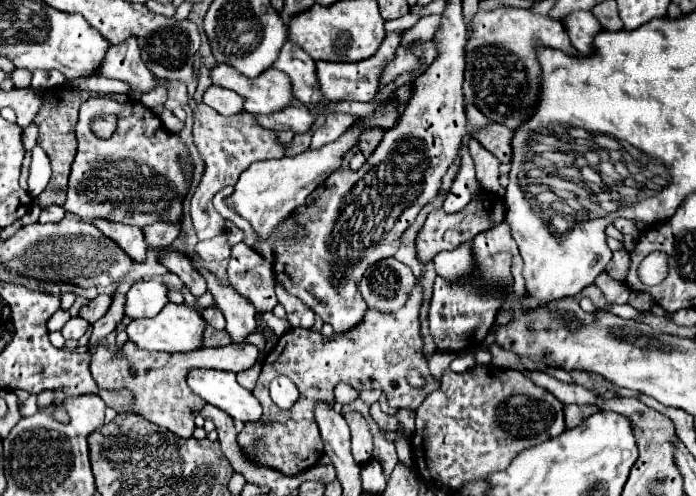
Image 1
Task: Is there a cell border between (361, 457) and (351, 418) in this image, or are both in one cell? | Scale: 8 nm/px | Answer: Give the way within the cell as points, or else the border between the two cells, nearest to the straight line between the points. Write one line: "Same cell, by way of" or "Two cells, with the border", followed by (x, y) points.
Same cell, by way of (359, 438)

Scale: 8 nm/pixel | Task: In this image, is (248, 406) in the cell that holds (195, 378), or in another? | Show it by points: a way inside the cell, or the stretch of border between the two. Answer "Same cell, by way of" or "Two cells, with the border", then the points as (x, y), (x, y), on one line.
Same cell, by way of (238, 396)

